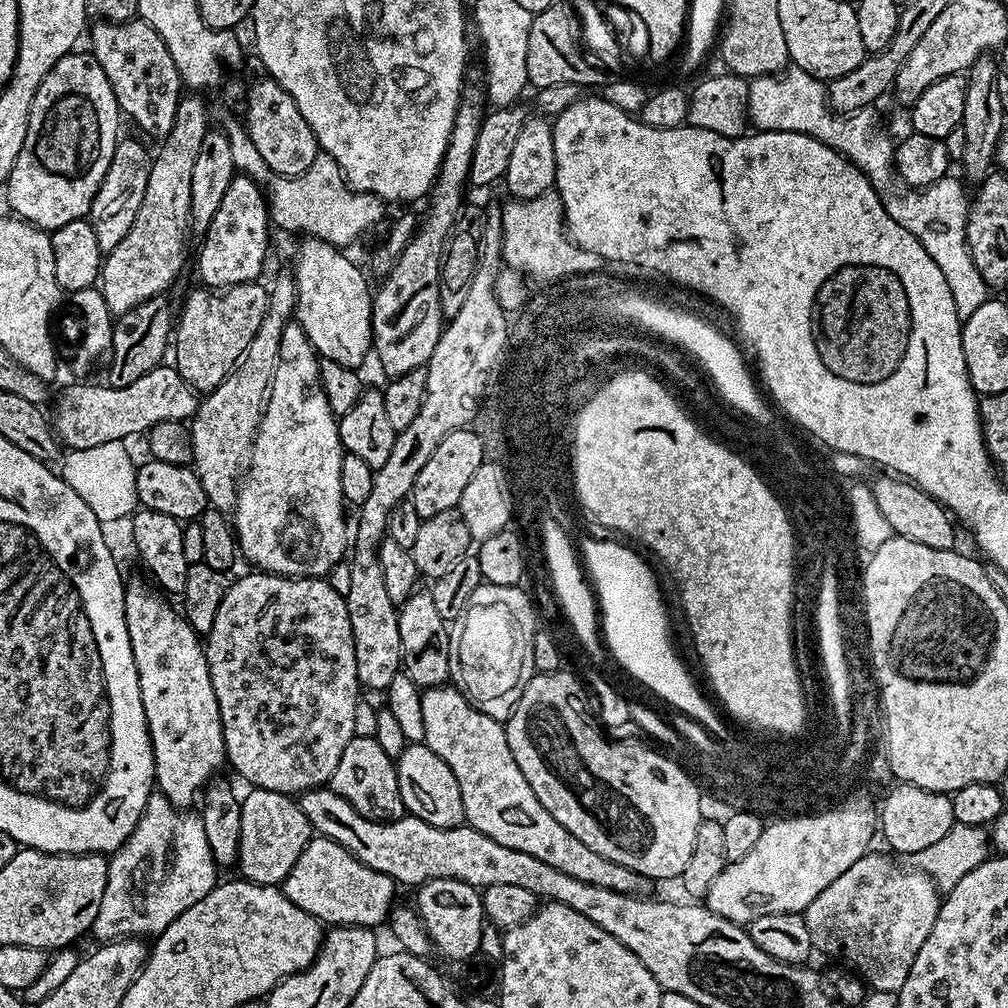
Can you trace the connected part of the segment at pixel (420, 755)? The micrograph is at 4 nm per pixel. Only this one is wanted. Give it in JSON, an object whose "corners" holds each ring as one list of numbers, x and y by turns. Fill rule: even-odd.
{"corners":[[423,742,409,743,400,756,395,757,398,774,398,790,402,794,404,811,407,815,422,818,422,822,430,822,430,826,439,828,459,828,465,823,462,806,462,790,458,786,458,778,454,778,454,770,434,754]]}

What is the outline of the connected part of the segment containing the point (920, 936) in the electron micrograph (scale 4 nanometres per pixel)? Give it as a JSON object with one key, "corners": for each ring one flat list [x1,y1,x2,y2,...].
{"corners":[[869,854,858,858,846,874,834,878,810,902,802,915,817,953,841,960,841,965,851,969,871,991,897,993,934,927,942,893,925,872,903,868,888,856]]}

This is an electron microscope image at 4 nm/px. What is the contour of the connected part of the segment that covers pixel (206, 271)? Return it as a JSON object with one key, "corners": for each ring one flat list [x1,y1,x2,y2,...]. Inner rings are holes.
{"corners":[[237,174,226,189,226,195,218,206,218,214,214,214,214,222,210,222,208,229,202,233,201,240,204,241,201,242,200,253,196,256,196,272,200,275,199,283,203,287,219,290,259,281,264,272,264,260,270,255,268,228,270,229,270,217,265,189,250,177]]}

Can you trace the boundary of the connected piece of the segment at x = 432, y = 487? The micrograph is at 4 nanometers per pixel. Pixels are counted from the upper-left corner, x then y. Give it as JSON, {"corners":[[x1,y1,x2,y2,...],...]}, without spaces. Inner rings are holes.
{"corners":[[467,427,446,434,446,438,442,438,442,442,438,442,434,454,430,454,426,466,422,466,418,478,414,478,410,499,414,510,418,510,418,518,429,520,434,518,434,514,459,509,462,493,466,491,470,478,474,478,478,466,482,466,484,463,486,463,484,440,477,431]]}

